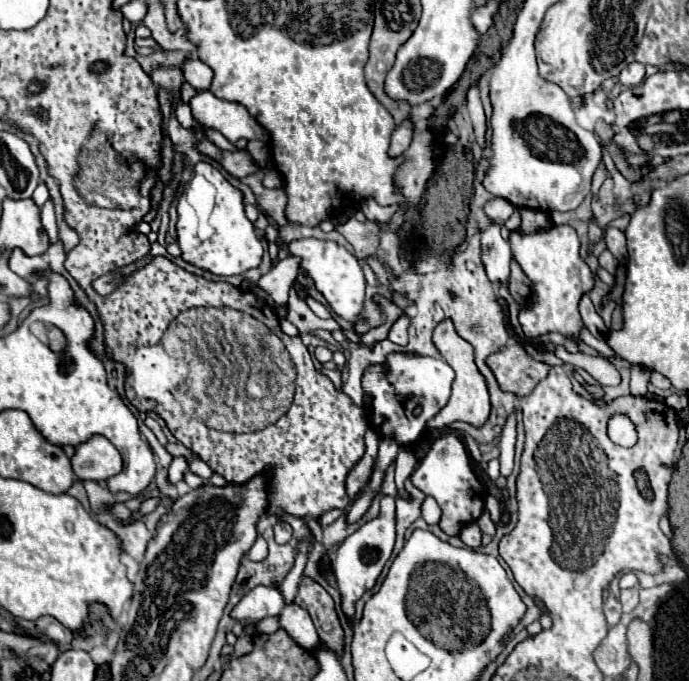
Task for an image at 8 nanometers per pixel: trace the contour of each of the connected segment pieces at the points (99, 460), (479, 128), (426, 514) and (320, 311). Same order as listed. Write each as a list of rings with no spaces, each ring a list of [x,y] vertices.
[[[91,437],[91,441],[79,445],[71,463],[81,481],[107,481],[123,471],[123,459],[119,451],[105,437]]]
[[[471,87],[469,93],[467,93],[467,111],[469,111],[469,117],[471,117],[473,131],[475,131],[479,147],[487,147],[487,131],[489,131],[489,127],[487,127],[487,117],[485,117],[477,87]]]
[[[425,497],[425,501],[421,503],[421,517],[429,523],[429,525],[437,525],[439,517],[441,517],[441,509],[437,505],[437,501],[433,497]]]
[[[308,296],[305,299],[307,305],[309,305],[309,308],[318,316],[321,317],[321,319],[330,319],[332,318],[332,315],[330,311],[323,306],[320,302],[316,301],[312,297]]]

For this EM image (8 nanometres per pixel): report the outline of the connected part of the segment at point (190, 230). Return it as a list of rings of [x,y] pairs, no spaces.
[[[197,163],[195,171],[203,175],[209,183],[215,187],[215,205],[213,205],[213,215],[197,215],[195,209],[187,203],[185,197],[181,197],[177,205],[177,243],[183,251],[183,259],[207,269],[215,275],[229,277],[229,275],[241,275],[253,267],[259,267],[261,257],[263,257],[263,243],[255,233],[253,223],[247,219],[245,209],[243,209],[243,193],[233,187],[215,167],[209,163]]]

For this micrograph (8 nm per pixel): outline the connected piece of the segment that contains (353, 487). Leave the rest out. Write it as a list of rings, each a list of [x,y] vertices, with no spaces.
[[[365,439],[365,443],[367,443],[367,451],[365,451],[365,455],[357,461],[357,465],[349,471],[349,475],[347,475],[347,481],[345,481],[345,489],[347,489],[347,497],[349,499],[353,499],[365,485],[367,485],[367,481],[369,481],[369,475],[371,475],[371,471],[373,471],[373,463],[375,463],[375,459],[371,459],[371,451],[369,451],[369,441]]]

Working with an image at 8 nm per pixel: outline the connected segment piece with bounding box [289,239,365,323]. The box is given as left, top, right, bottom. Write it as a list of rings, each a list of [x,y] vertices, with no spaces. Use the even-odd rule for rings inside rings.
[[[321,239],[293,241],[289,245],[289,251],[291,255],[299,255],[303,259],[301,267],[313,277],[315,287],[325,295],[325,299],[335,309],[335,313],[347,321],[357,323],[363,311],[363,303],[365,303],[365,277],[363,277],[363,269],[357,257],[351,255],[345,247],[339,247],[335,243],[321,241]]]

